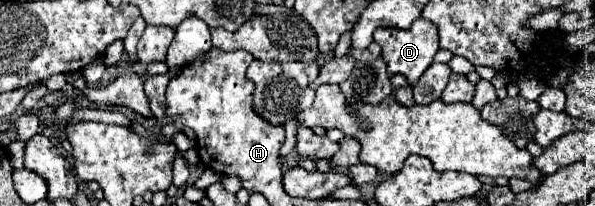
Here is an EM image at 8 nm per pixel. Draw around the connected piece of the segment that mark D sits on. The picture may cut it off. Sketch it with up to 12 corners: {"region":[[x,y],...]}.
{"region":[[419,17],[411,29],[373,33],[389,75],[415,85],[439,49],[437,29]]}

